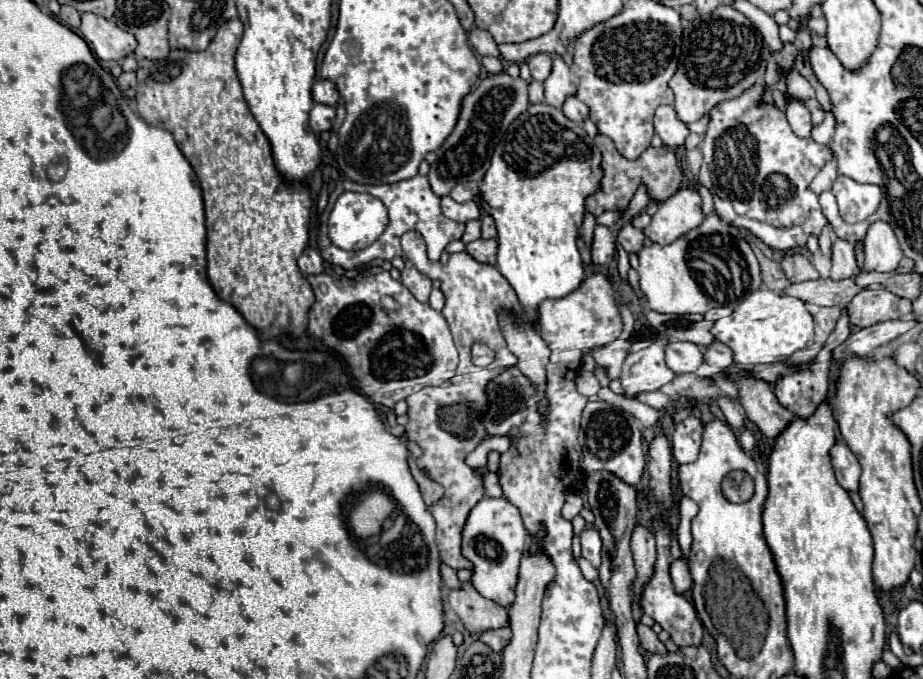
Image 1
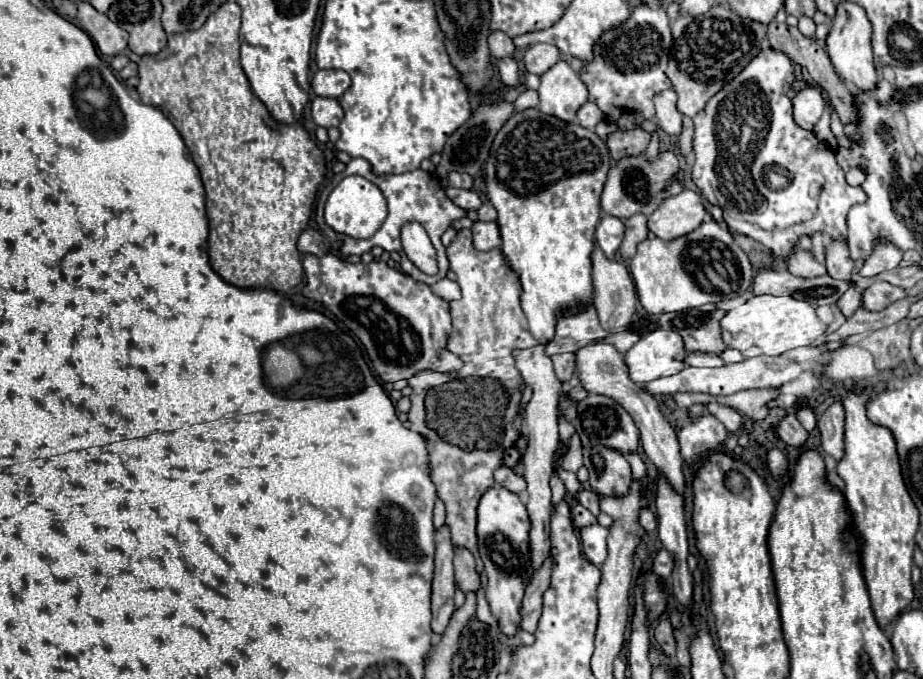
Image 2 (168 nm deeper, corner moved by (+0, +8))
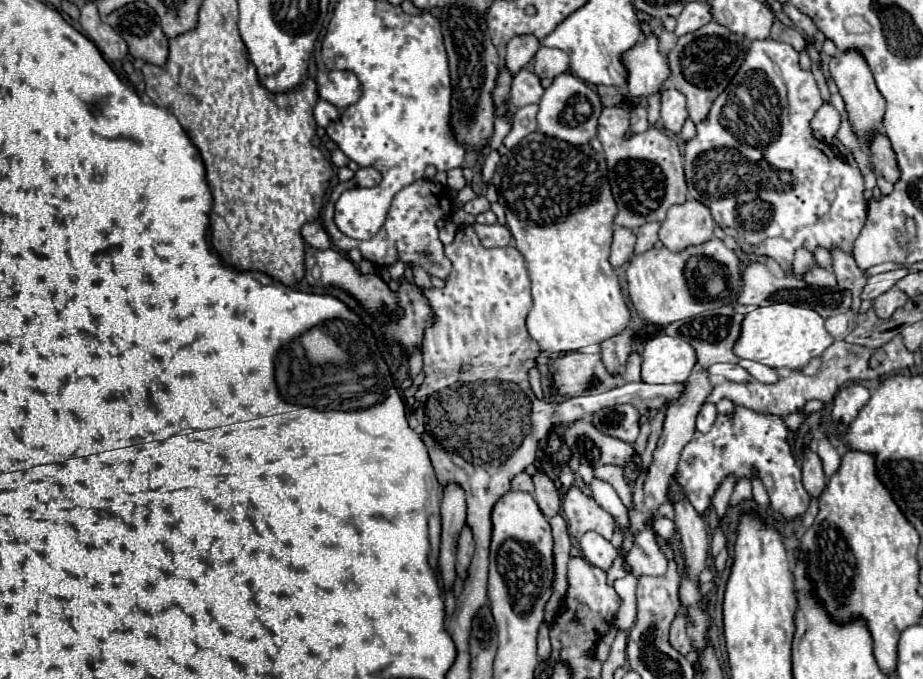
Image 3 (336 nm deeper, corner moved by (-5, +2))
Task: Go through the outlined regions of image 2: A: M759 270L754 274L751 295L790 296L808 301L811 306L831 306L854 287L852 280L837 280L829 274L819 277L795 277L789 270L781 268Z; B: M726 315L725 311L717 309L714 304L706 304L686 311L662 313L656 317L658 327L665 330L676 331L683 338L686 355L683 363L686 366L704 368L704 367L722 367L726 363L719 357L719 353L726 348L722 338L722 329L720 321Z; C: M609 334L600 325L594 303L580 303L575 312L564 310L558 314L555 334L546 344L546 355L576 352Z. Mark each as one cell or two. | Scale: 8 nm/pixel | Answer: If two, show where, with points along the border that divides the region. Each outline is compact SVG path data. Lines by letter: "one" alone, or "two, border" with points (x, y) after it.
A: one
B: two, border (686, 352), (705, 350), (707, 352), (715, 352), (718, 355)
C: one

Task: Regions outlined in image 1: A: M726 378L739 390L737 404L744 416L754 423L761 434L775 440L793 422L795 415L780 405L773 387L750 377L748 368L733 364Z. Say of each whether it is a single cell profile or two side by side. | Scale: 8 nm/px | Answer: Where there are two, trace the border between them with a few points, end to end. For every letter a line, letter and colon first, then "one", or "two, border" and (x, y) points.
A: one

